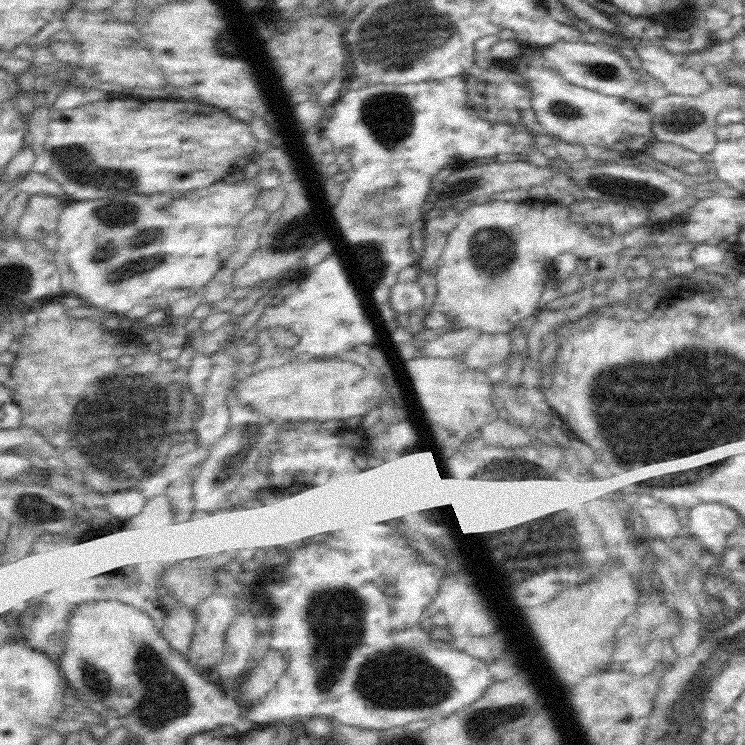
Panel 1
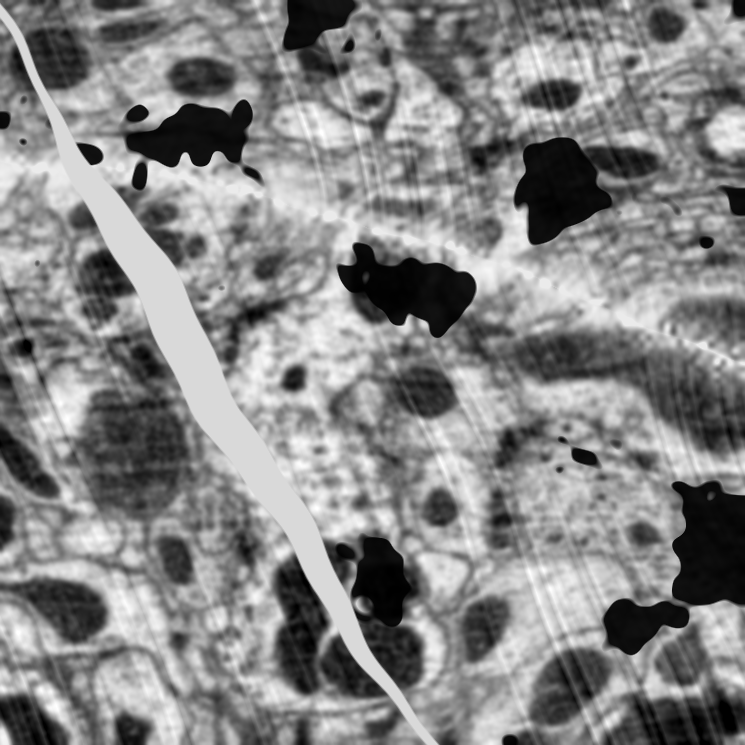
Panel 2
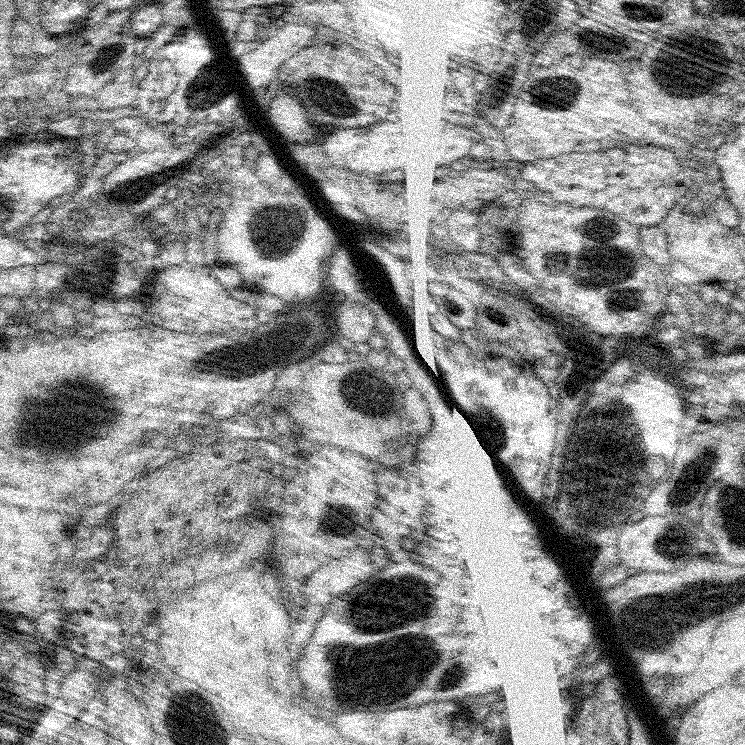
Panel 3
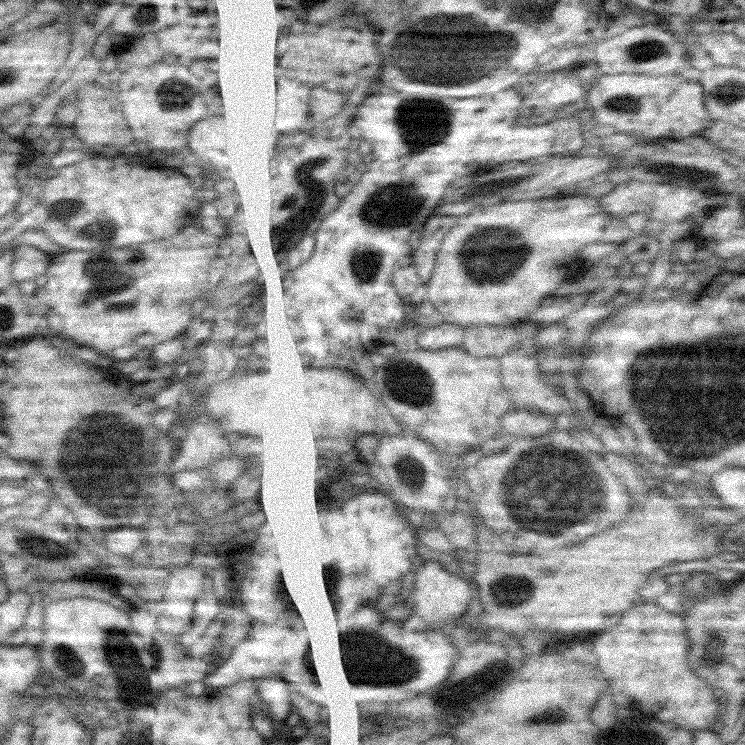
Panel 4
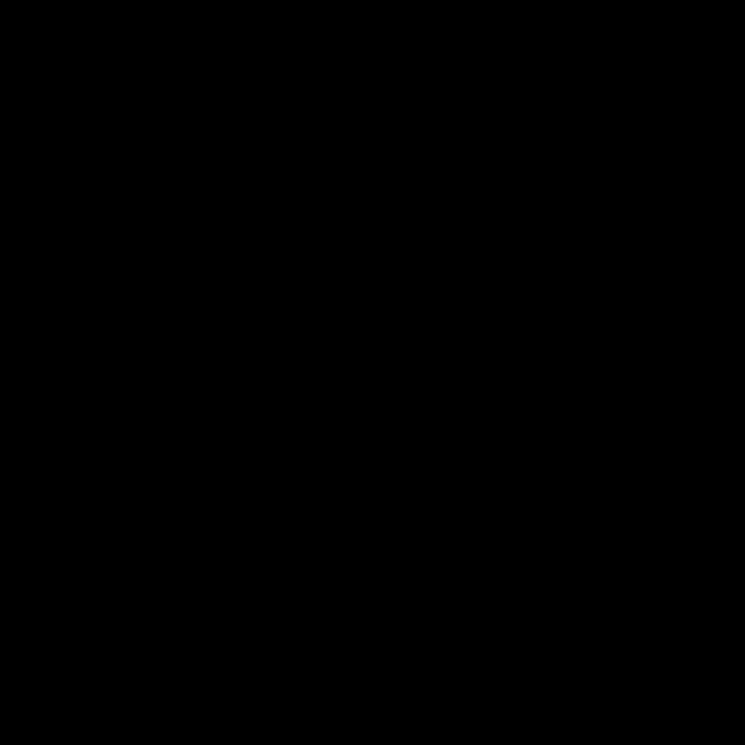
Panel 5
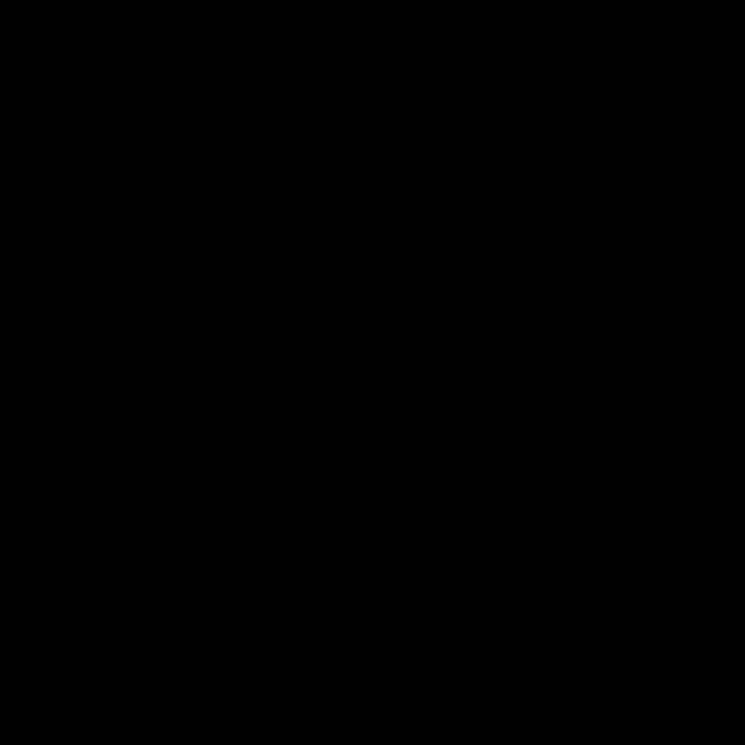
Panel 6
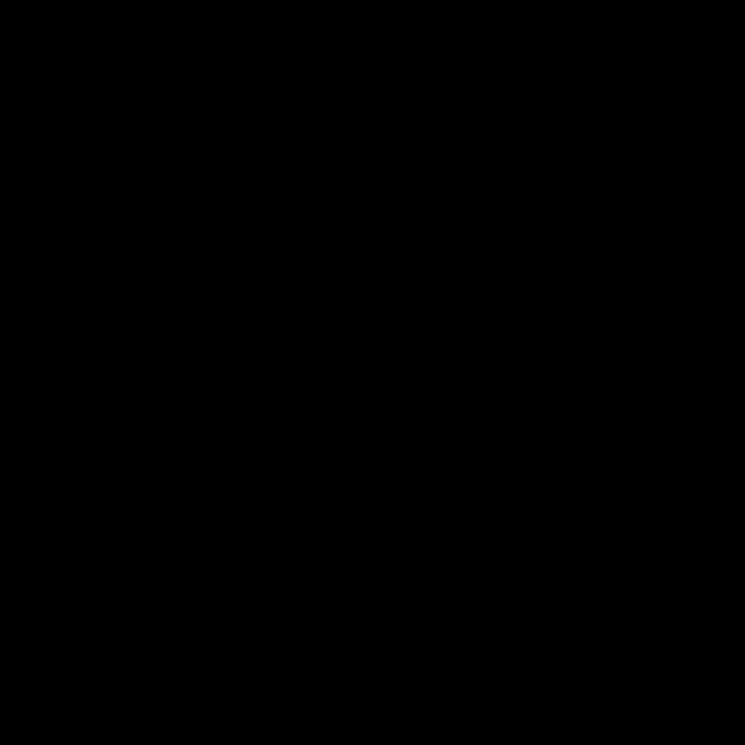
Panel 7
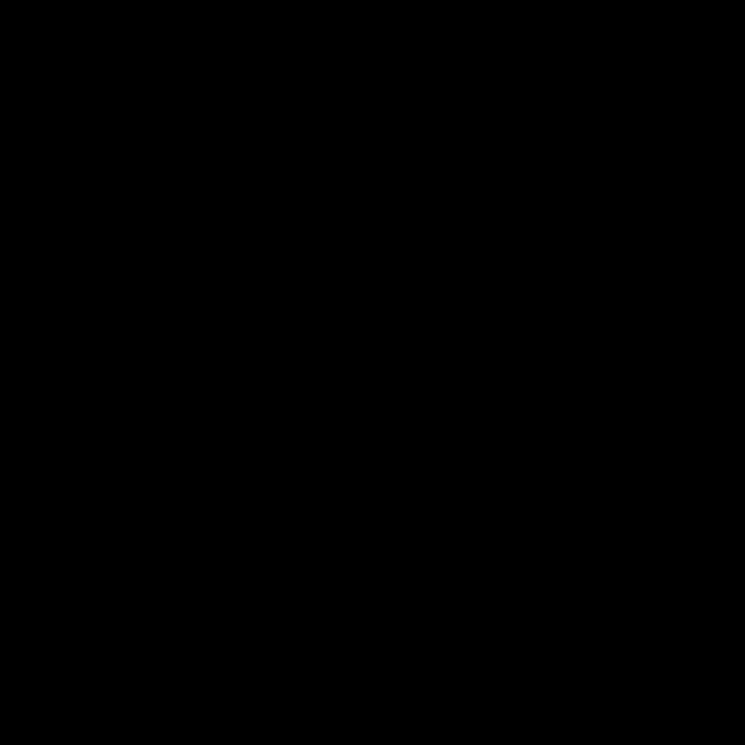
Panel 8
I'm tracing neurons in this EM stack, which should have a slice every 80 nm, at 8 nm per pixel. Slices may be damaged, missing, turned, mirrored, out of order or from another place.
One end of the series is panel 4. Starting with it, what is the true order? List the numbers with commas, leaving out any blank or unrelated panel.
4, 1, 2, 3

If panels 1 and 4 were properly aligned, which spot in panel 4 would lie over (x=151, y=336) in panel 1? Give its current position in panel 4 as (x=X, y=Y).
(x=132, y=376)

